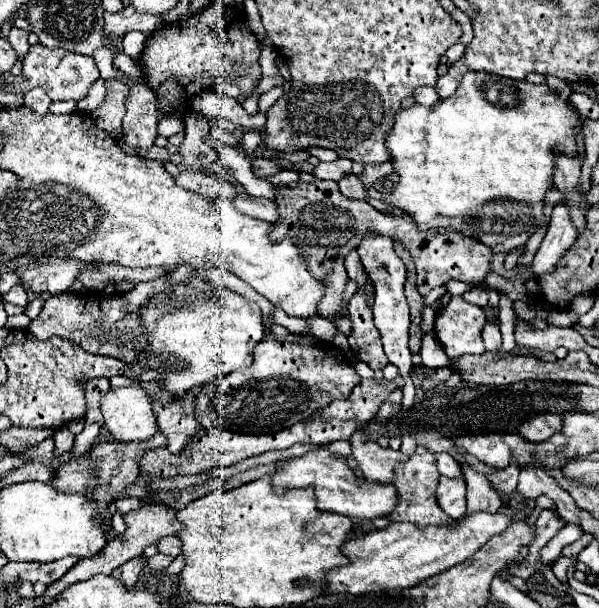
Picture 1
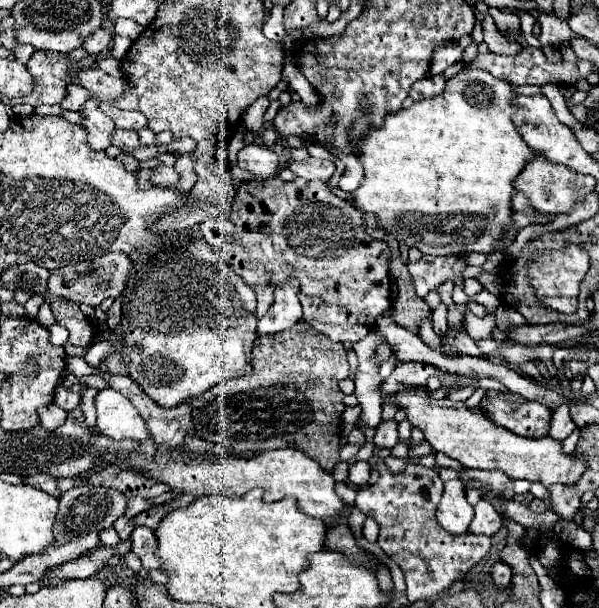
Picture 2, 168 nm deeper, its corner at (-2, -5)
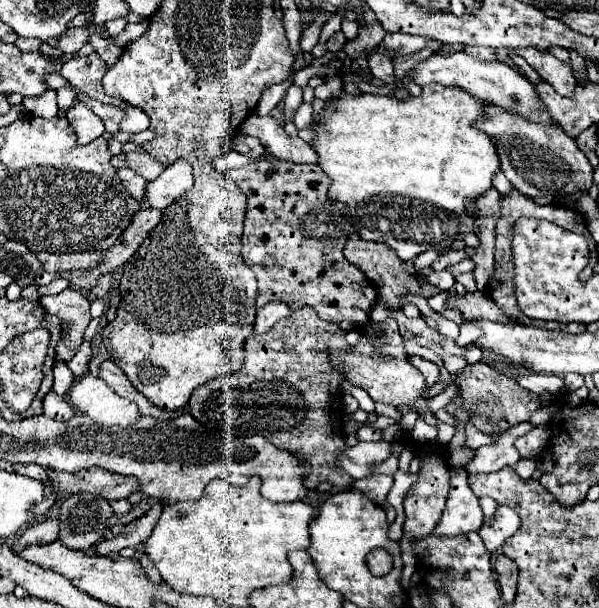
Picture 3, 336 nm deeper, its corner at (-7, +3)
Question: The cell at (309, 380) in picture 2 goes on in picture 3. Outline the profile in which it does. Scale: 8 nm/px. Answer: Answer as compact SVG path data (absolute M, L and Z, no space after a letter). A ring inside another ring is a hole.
M301 307L293 311L287 319L275 323L275 327L269 333L251 335L243 343L245 357L239 371L233 371L223 377L215 377L205 385L197 387L189 399L189 413L205 427L225 429L235 437L263 435L275 447L281 447L291 455L299 457L303 463L311 467L311 471L303 479L303 485L307 489L315 489L321 481L327 481L337 487L351 487L353 479L349 475L331 469L335 465L337 455L345 449L345 439L343 439L345 413L343 413L343 391L339 389L343 375L335 367L331 367L329 355L325 351L327 343L331 343L331 347L346 347L348 345L346 332L335 323L321 321L315 309L311 307Z

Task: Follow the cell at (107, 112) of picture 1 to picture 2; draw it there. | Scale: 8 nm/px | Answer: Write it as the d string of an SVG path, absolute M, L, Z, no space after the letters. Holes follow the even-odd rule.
M90 97L84 105L82 105L82 113L84 113L84 121L82 125L88 131L88 145L96 151L104 151L110 147L110 139L114 133L114 121L98 107L98 99Z

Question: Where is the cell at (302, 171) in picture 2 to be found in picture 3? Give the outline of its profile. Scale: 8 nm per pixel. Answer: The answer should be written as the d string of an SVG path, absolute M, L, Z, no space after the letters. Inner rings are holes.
M251 113L243 121L239 131L243 135L257 137L265 145L267 153L277 159L285 159L291 163L317 163L317 155L311 145L305 143L301 137L289 137L273 115Z

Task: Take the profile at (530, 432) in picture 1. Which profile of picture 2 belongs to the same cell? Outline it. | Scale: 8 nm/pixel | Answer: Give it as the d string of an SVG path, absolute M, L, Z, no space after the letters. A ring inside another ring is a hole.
M490 389L482 397L482 409L500 427L506 427L508 431L528 439L542 439L550 431L552 411L538 401L534 403L522 399L510 391Z

